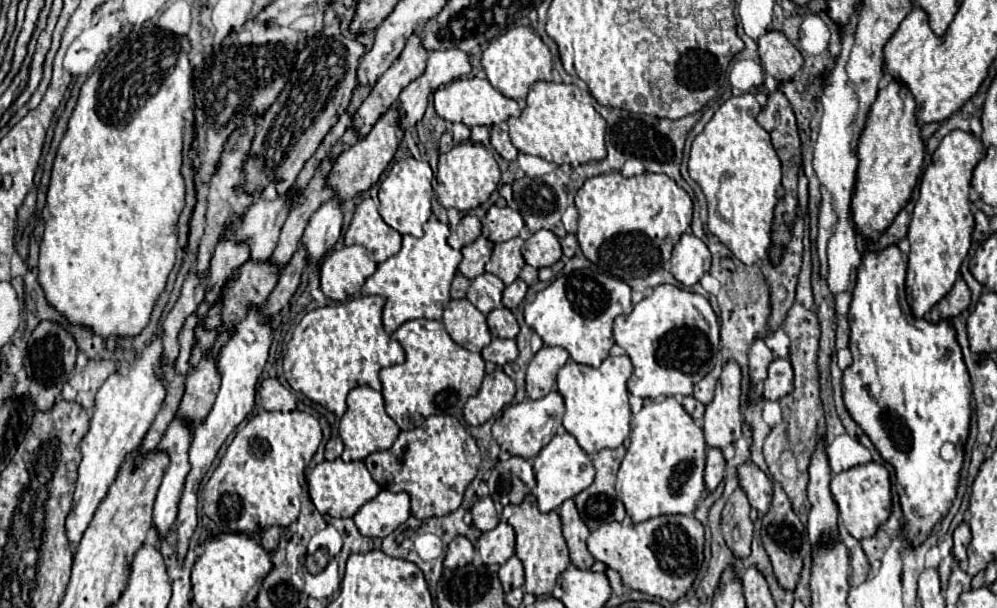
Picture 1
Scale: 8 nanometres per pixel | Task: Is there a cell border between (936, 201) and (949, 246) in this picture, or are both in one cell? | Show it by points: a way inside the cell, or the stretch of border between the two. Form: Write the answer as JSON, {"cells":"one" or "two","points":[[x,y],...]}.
{"cells":"one","points":[[950,245]]}

